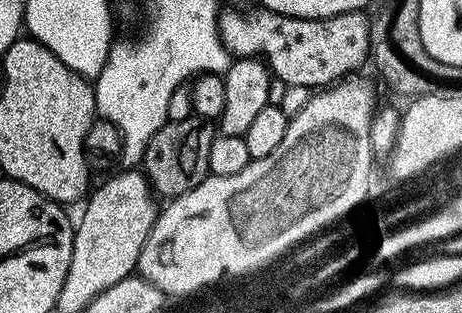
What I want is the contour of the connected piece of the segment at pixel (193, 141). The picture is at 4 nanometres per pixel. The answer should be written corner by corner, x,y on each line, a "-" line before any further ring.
168,121
156,131
154,137
146,140
143,151
142,170
156,196
174,197
193,189
202,179
208,178
207,162
211,148
212,132
207,132
202,122
174,123

